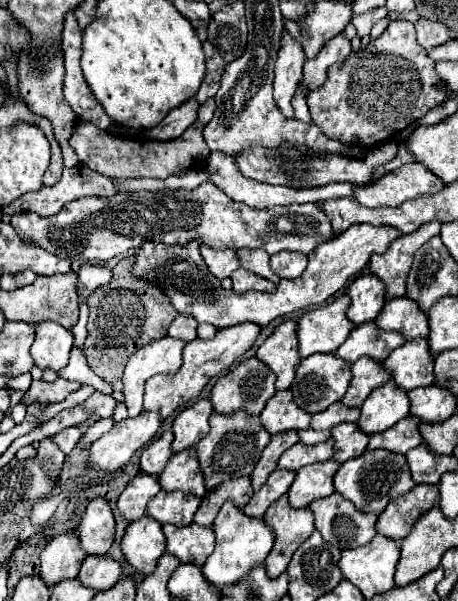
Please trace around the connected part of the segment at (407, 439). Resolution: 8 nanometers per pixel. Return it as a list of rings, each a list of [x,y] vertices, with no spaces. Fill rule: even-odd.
[[[405,417],[393,427],[389,427],[383,433],[375,433],[369,437],[369,451],[375,449],[387,449],[391,453],[401,453],[405,455],[409,449],[421,445],[421,435],[419,435],[419,421],[415,417]]]

